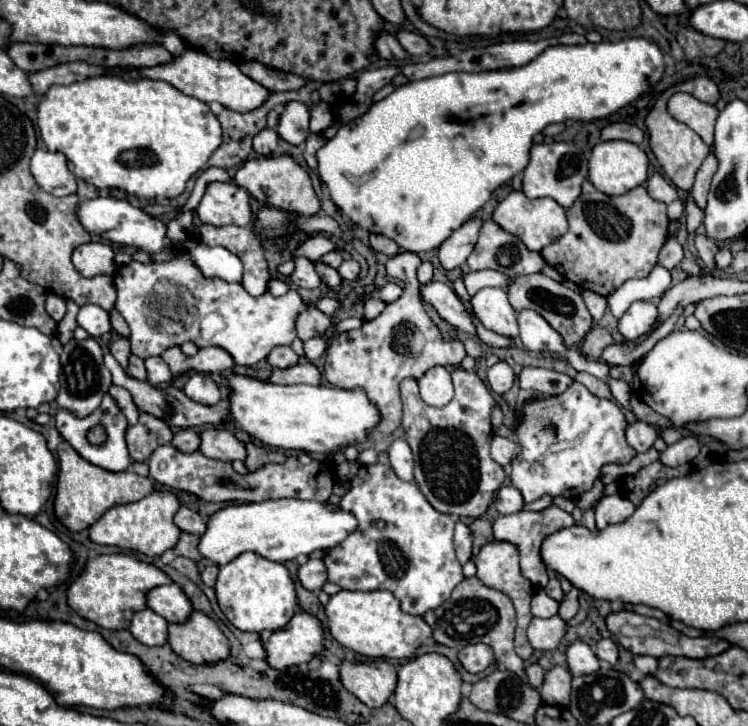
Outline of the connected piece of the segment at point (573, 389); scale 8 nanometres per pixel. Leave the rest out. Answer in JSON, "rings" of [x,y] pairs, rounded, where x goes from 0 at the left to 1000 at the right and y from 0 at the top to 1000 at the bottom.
{"rings":[[[765,526],[759,537],[751,543],[727,545],[727,551],[706,551],[706,556],[695,562],[695,576],[690,587],[695,623],[683,638],[683,665],[687,672],[695,675],[701,691],[717,691],[727,680],[738,686],[754,683],[770,689],[778,678],[786,678],[791,672],[797,658],[802,658],[802,647],[807,639],[840,639],[850,628],[848,617],[837,612],[834,592],[837,576],[832,565],[824,559],[824,554],[791,545],[775,526]]]}

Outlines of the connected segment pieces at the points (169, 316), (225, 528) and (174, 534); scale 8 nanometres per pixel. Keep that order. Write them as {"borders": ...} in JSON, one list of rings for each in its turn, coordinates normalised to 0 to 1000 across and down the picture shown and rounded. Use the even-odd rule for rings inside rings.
{"borders":[[[[235,350],[233,355],[227,355],[219,364],[209,364],[209,361],[187,364],[187,361],[176,358],[174,364],[160,366],[155,372],[155,377],[152,377],[152,394],[155,394],[155,402],[158,402],[158,413],[155,413],[152,424],[171,444],[176,488],[182,488],[187,493],[214,490],[219,482],[225,482],[230,477],[241,477],[249,468],[257,468],[267,479],[270,477],[294,477],[302,485],[307,485],[307,490],[316,496],[316,501],[340,504],[342,499],[356,496],[356,490],[358,490],[358,485],[364,485],[364,479],[369,479],[369,477],[388,477],[390,474],[390,468],[396,466],[393,438],[409,421],[404,416],[404,410],[393,399],[385,399],[374,410],[364,408],[361,402],[353,402],[350,408],[340,410],[318,388],[316,391],[305,391],[302,386],[275,383],[262,369],[262,364],[257,364],[257,358],[251,358],[251,350]],[[249,433],[257,433],[257,444],[249,438]],[[278,433],[291,433],[299,441],[299,452],[294,457],[289,457],[281,468],[270,466],[270,452],[267,452],[267,444]]],[[[374,686],[345,694],[307,694],[286,705],[275,719],[275,733],[265,744],[265,760],[299,780],[324,760],[340,760],[366,774],[382,774],[398,763],[414,763],[455,749],[476,727],[476,713],[449,697],[420,689]]],[[[209,675],[193,683],[184,691],[174,694],[158,694],[142,702],[134,716],[128,716],[118,727],[118,738],[128,749],[144,749],[144,752],[158,752],[158,755],[171,755],[179,760],[190,760],[201,769],[214,766],[219,758],[233,755],[241,738],[241,727],[230,719],[235,702],[241,700],[235,683],[225,675]]]]}

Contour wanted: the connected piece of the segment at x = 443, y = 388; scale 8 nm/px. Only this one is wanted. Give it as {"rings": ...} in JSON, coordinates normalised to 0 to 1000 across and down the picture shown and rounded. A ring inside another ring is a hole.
{"rings":[[[594,504],[575,507],[559,523],[559,532],[561,532],[561,545],[572,559],[583,559],[583,562],[596,559],[607,545],[602,512]]]}

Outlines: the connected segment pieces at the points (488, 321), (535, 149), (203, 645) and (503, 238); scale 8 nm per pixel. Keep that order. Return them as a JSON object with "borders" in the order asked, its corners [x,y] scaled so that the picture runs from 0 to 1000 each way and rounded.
{"borders":[[[[644,397],[639,399],[631,413],[634,435],[647,446],[647,452],[687,466],[693,463],[690,430],[679,416],[679,405],[671,397]]],[[[738,196],[738,198],[714,198],[709,207],[709,223],[701,234],[698,264],[706,273],[741,273],[749,284],[762,287],[767,275],[775,270],[775,253],[783,248],[786,229],[783,215],[765,198],[757,196]]],[[[257,843],[246,860],[225,860],[225,887],[257,915],[283,915],[305,906],[305,882],[270,843]]],[[[650,303],[642,314],[639,336],[626,353],[623,366],[628,372],[658,369],[679,383],[690,377],[714,377],[727,369],[727,355],[722,347],[711,347],[701,333],[682,320],[674,320],[660,303]]]]}

